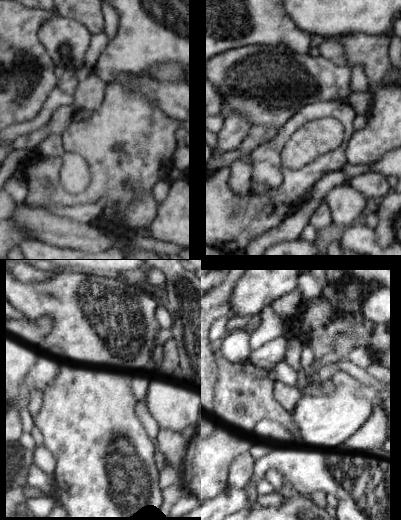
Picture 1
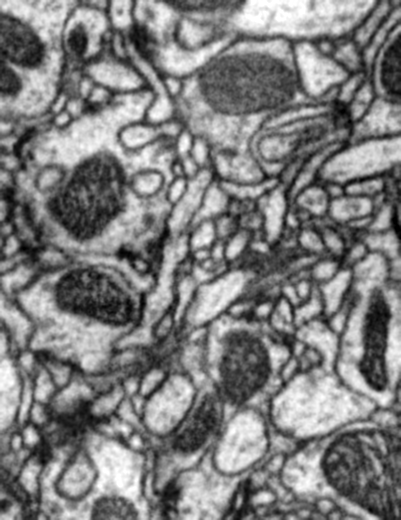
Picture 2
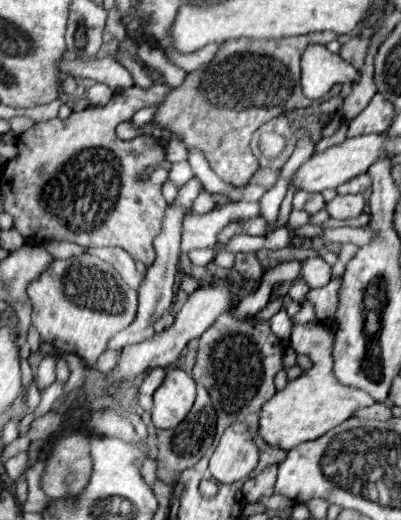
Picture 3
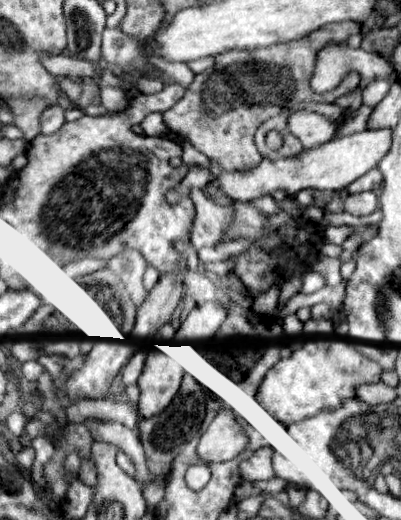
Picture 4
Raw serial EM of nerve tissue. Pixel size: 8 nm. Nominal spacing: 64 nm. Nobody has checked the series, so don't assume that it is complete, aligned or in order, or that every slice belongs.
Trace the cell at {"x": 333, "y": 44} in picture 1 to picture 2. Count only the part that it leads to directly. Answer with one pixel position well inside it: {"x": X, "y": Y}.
{"x": 349, "y": 54}

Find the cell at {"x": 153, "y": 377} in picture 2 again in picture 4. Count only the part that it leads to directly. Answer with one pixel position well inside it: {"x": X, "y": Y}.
{"x": 136, "y": 364}

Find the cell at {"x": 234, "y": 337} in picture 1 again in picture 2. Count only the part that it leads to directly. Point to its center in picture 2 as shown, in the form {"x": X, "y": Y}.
{"x": 262, "y": 311}

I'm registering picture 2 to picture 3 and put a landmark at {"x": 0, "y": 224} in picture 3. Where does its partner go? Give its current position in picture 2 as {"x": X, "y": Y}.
{"x": 0, "y": 238}

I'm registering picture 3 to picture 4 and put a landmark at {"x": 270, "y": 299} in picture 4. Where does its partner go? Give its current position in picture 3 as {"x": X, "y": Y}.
{"x": 260, "y": 295}

